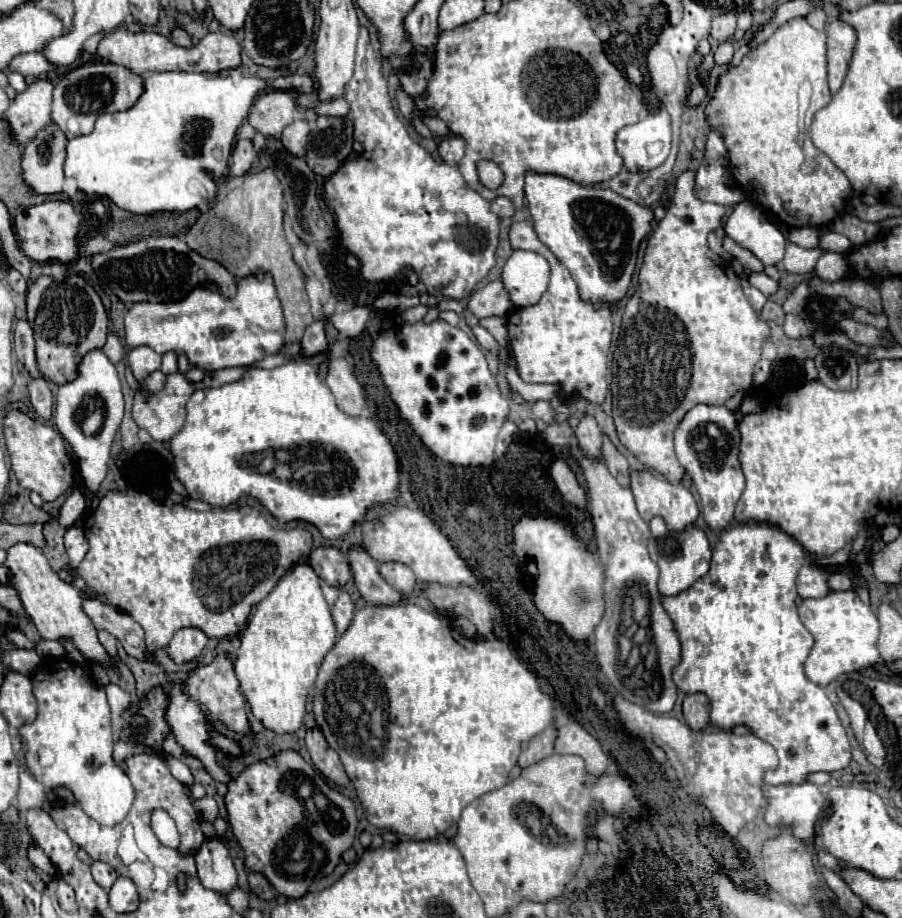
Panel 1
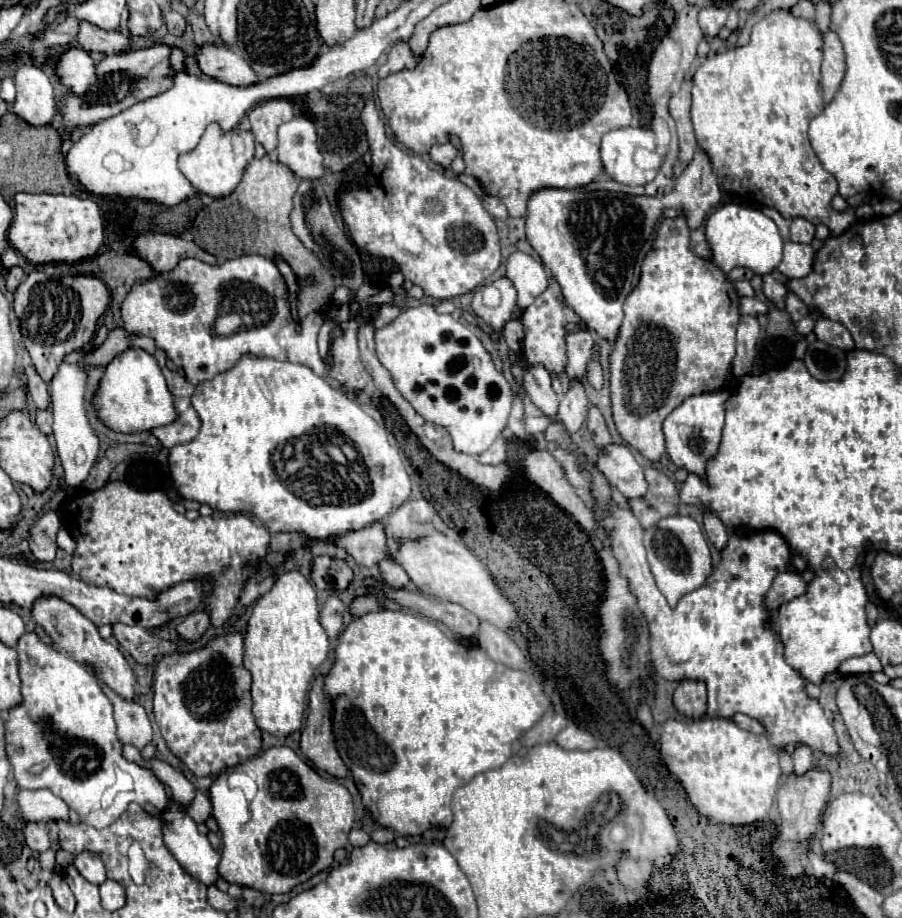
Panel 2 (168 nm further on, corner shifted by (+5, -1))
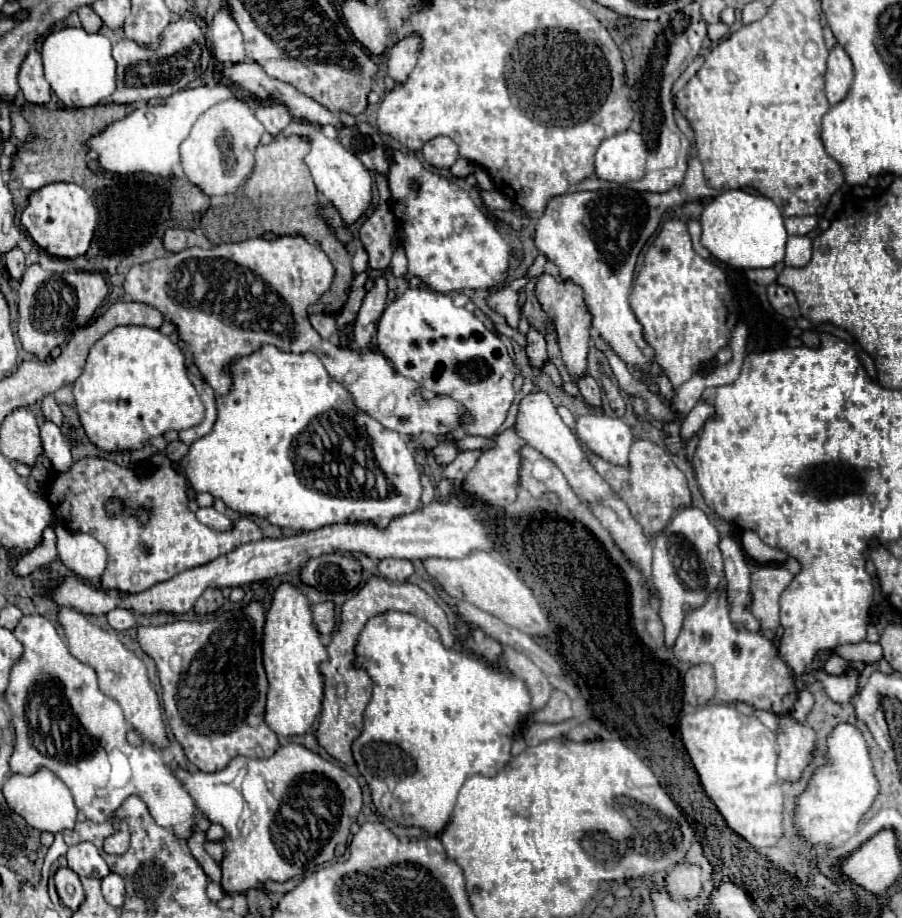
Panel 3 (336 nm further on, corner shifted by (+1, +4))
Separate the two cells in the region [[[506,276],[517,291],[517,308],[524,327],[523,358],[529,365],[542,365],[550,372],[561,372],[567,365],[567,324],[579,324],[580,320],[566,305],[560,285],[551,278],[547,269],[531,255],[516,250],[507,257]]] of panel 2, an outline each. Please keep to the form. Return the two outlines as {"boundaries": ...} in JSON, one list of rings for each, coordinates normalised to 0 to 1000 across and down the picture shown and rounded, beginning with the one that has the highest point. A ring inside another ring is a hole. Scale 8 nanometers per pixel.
{"boundaries":[[[[572,272],[562,280],[561,301],[573,317],[573,336],[579,339],[610,312],[611,301],[598,283]]],[[[614,303],[610,304],[610,312],[594,325],[585,336],[576,339],[581,356],[580,390],[586,398],[601,398],[610,405],[622,405],[629,398],[629,353],[642,353],[643,349],[630,332],[627,332],[621,310]]]]}

